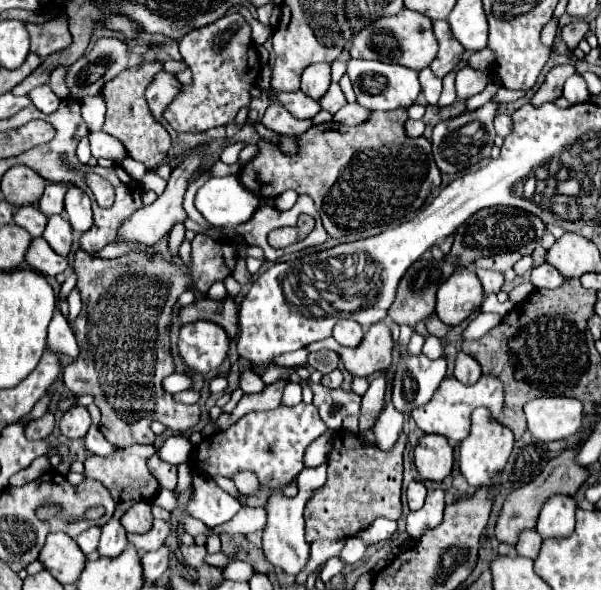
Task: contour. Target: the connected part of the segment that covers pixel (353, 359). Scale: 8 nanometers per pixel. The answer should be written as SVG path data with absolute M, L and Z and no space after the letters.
M379 321L365 331L363 341L355 349L341 347L333 337L311 343L307 345L307 349L309 351L319 351L319 349L335 351L339 353L345 369L353 377L369 377L373 373L383 373L389 369L391 353L393 353L393 339L391 339L389 327L383 321Z

